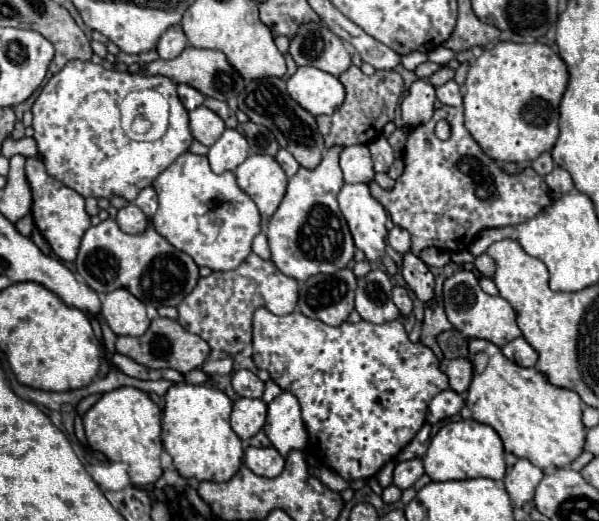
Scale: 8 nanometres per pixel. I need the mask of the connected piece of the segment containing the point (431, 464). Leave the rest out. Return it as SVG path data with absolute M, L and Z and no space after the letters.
M458 420L444 424L432 438L424 454L424 470L432 480L466 480L466 478L492 478L502 480L506 474L502 440L494 428L476 420Z

